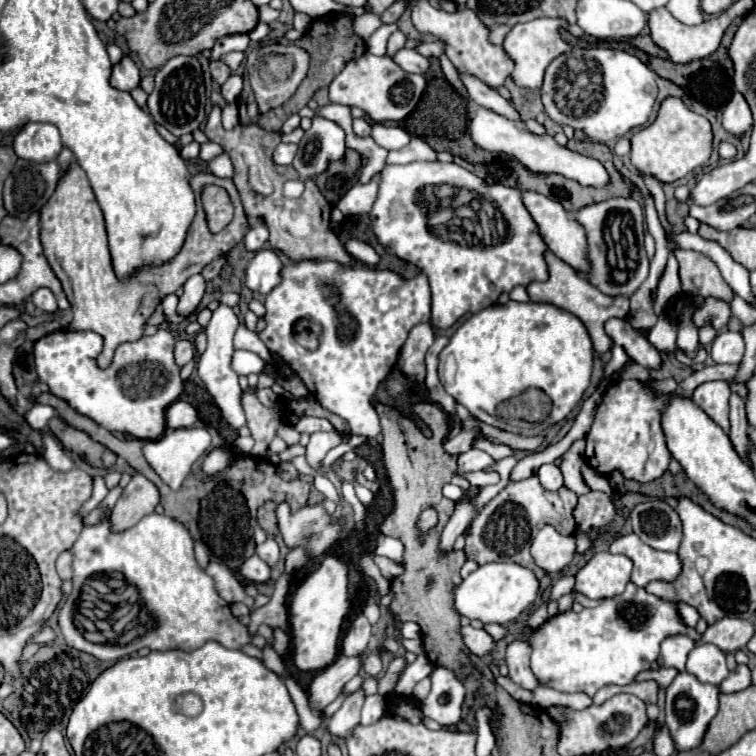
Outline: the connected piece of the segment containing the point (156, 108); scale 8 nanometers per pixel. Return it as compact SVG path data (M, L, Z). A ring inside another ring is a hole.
M172 57L158 73L156 73L156 87L148 97L148 111L156 123L164 125L172 135L180 137L184 133L192 133L204 121L204 81L202 69L196 57Z

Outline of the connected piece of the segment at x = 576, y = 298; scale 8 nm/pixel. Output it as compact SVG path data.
M550 251L546 253L546 263L550 267L550 279L546 283L530 283L528 285L528 293L530 299L536 303L550 303L556 305L562 311L568 311L572 315L576 315L588 329L592 343L594 343L594 351L604 355L606 351L612 349L612 339L606 335L604 331L604 323L612 317L616 319L626 319L630 313L630 301L626 297L618 297L618 299L610 299L608 295L602 295L596 287L590 287L590 283L586 283L570 265L566 265L562 259L558 259L556 255L552 255Z

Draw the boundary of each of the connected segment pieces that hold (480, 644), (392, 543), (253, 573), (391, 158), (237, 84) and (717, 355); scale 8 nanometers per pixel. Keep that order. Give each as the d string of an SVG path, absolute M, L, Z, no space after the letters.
M460 627L464 645L478 657L488 655L494 649L494 639L484 631L484 629L474 629L474 627Z
M378 537L376 555L384 555L396 563L402 563L402 543L392 537Z
M250 557L246 559L246 563L242 563L242 575L250 581L256 581L256 583L264 583L270 579L272 575L272 569L258 557Z
M412 137L412 141L406 147L388 153L388 163L402 165L412 161L436 161L436 151L428 143L424 143L420 137Z
M230 75L228 81L222 85L222 97L228 101L228 103L236 103L238 97L242 93L242 77L238 75Z
M722 331L714 341L710 349L710 357L714 363L740 363L744 355L744 339L736 331Z

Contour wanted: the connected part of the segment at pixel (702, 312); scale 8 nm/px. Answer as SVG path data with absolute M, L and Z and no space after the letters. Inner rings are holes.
M706 297L704 307L694 313L694 321L696 321L698 327L700 327L704 321L712 321L712 325L714 325L716 329L724 329L726 323L728 323L728 319L730 319L730 315L732 315L732 313L730 313L730 307L728 307L726 303L718 301L718 299Z

